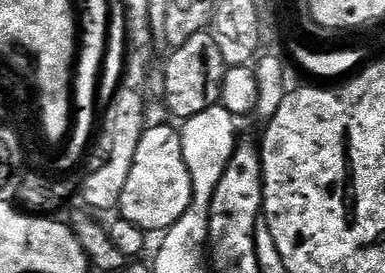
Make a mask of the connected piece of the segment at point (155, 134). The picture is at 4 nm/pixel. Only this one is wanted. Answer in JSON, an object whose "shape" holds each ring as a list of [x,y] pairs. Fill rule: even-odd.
{"shape":[[[151,124],[140,139],[140,147],[136,147],[136,159],[132,159],[132,171],[128,171],[128,183],[124,183],[124,191],[120,195],[117,212],[120,214],[121,220],[136,223],[136,227],[145,229],[151,234],[158,232],[161,234],[174,226],[176,219],[180,219],[180,215],[184,215],[184,211],[188,211],[193,198],[194,192],[188,163],[184,163],[181,132],[175,126],[173,129],[170,125]]]}

